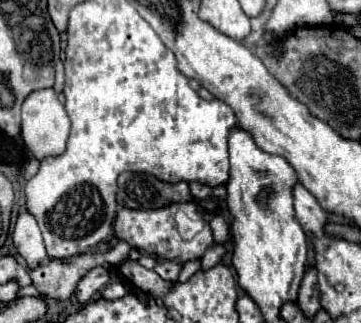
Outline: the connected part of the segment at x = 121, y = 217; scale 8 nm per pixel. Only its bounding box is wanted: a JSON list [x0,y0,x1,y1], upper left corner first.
[114,204,214,262]

